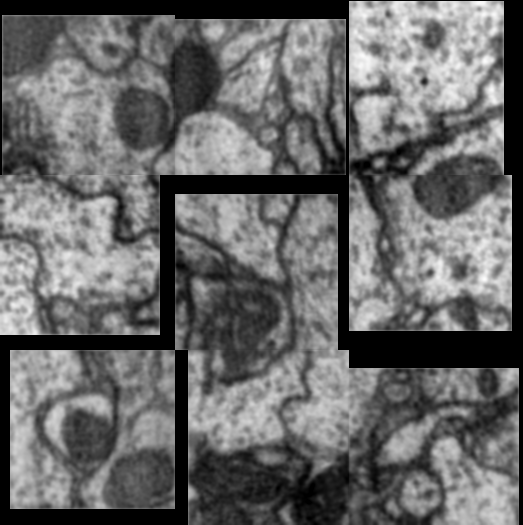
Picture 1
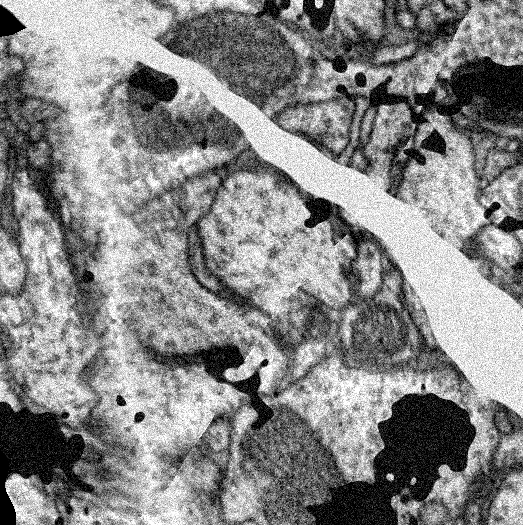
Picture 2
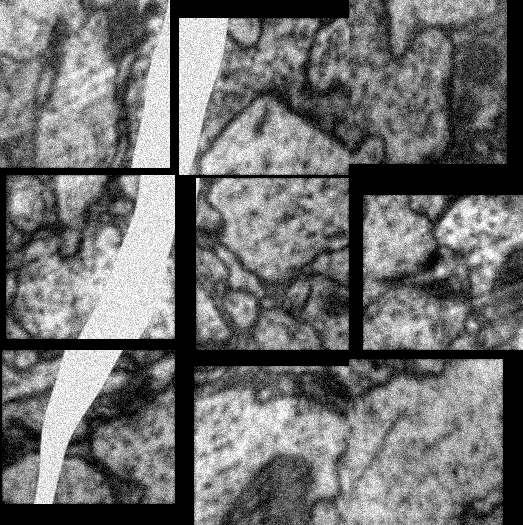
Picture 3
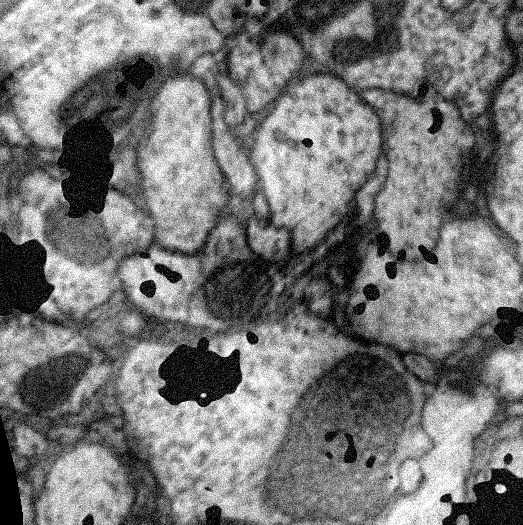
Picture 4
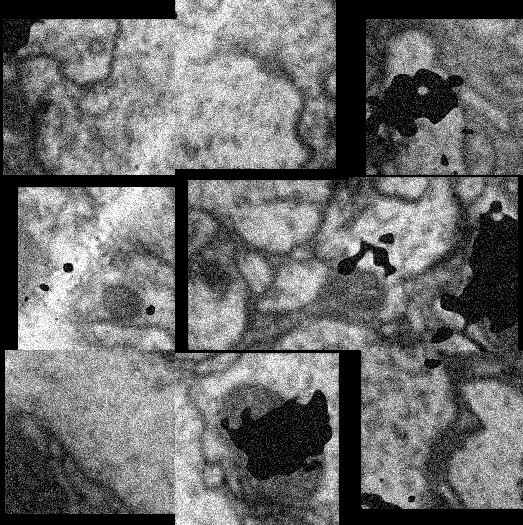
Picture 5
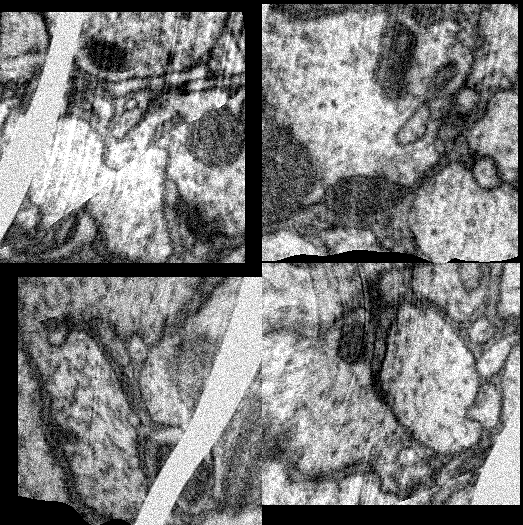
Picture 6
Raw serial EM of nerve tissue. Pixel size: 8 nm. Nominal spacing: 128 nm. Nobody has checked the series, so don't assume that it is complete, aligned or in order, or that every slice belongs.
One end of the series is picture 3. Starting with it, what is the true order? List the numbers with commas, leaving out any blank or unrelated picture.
3, 5, 4, 2, 6, 1

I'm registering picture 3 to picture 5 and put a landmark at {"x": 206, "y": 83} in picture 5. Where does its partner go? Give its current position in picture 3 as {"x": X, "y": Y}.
{"x": 299, "y": 161}

